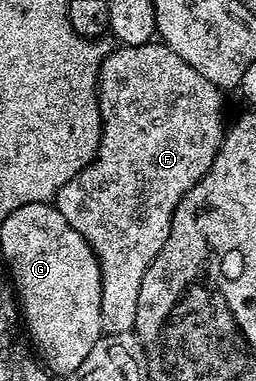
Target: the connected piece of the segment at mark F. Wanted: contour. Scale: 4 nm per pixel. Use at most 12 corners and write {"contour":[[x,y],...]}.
{"contour":[[161,41],[98,71],[98,156],[56,206],[98,257],[105,334],[226,134]]}

